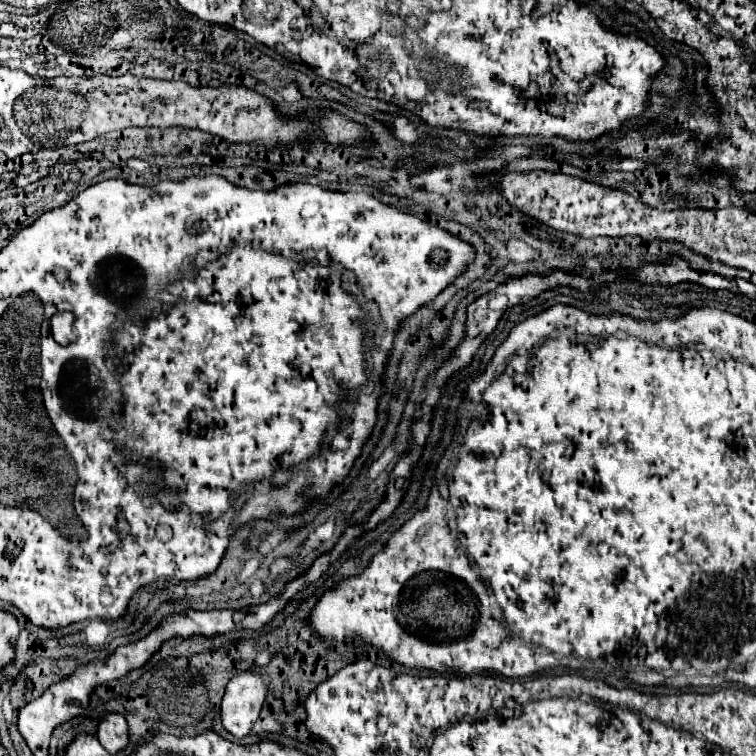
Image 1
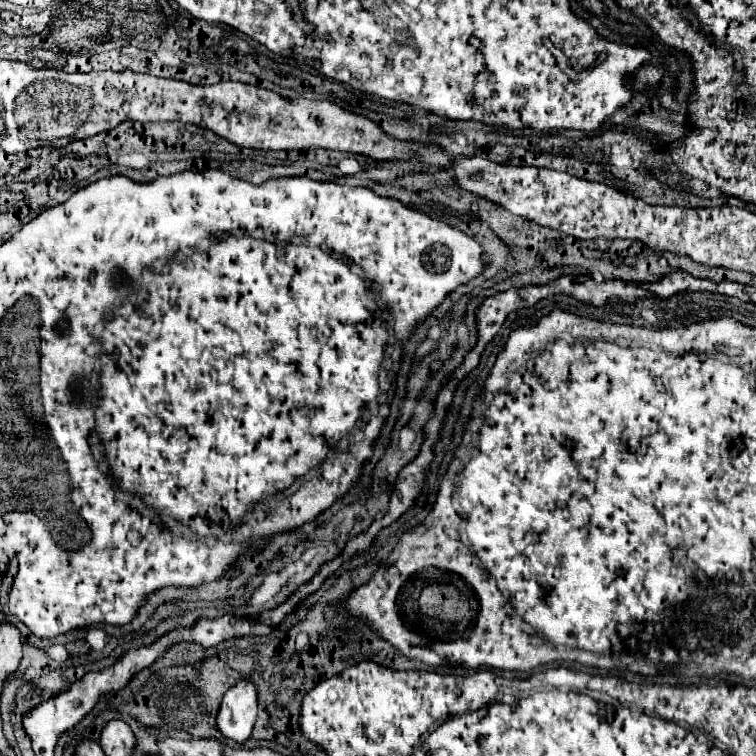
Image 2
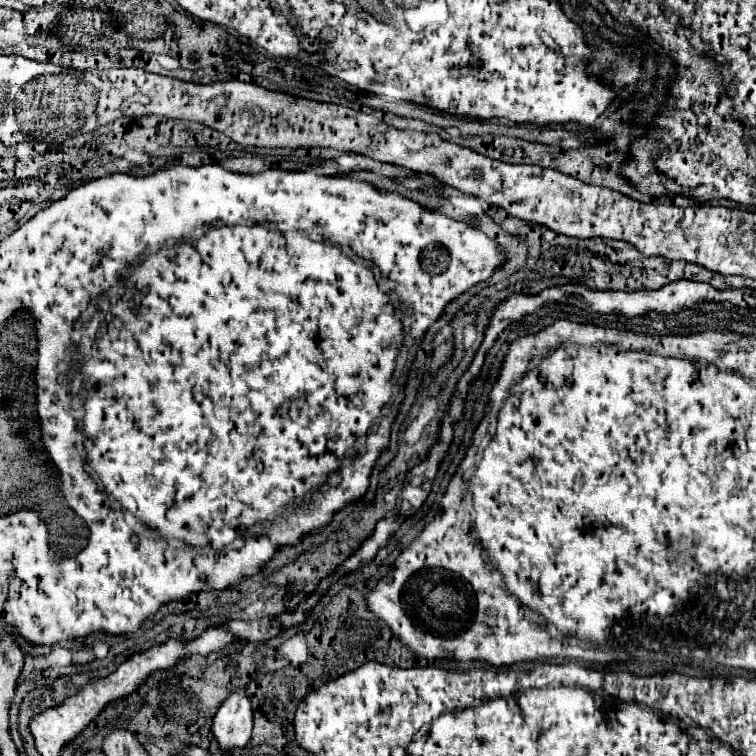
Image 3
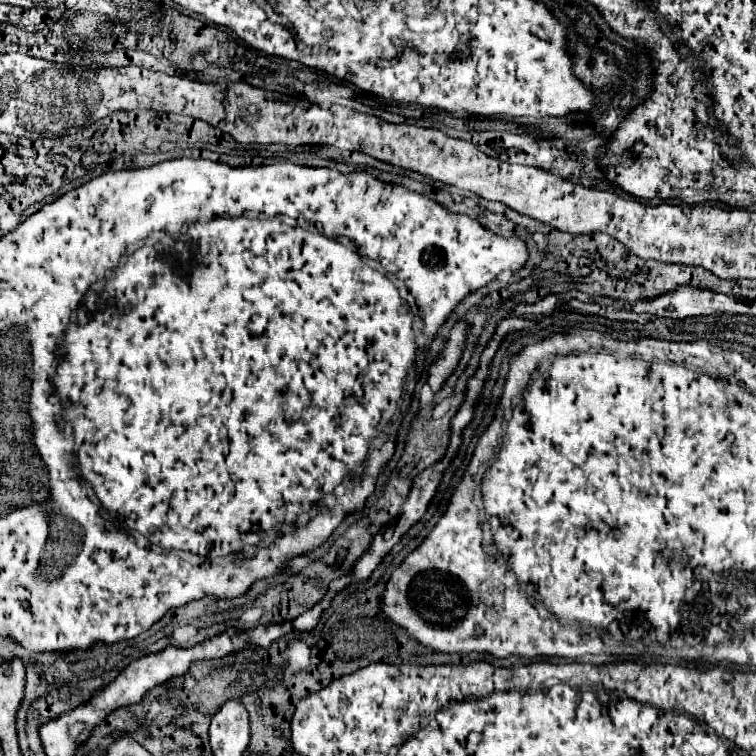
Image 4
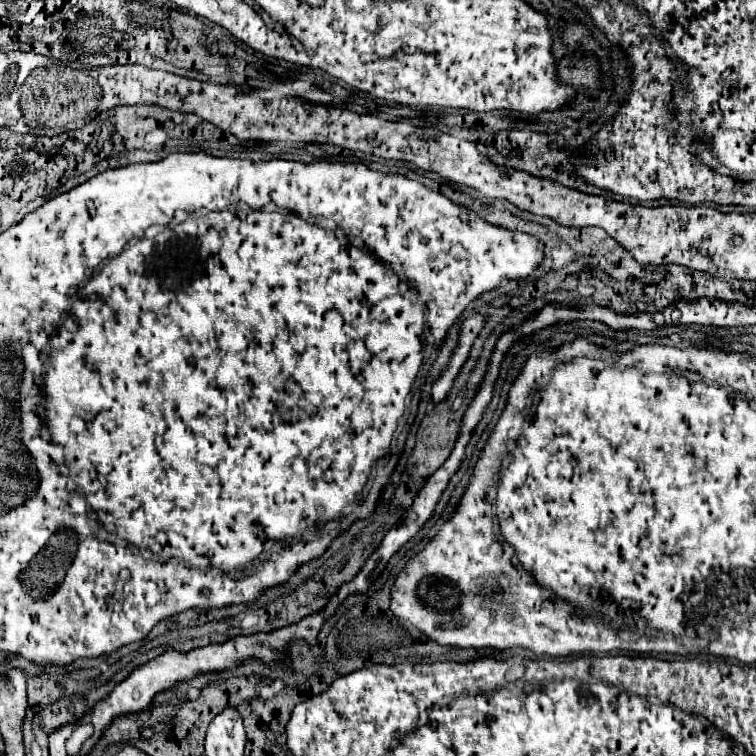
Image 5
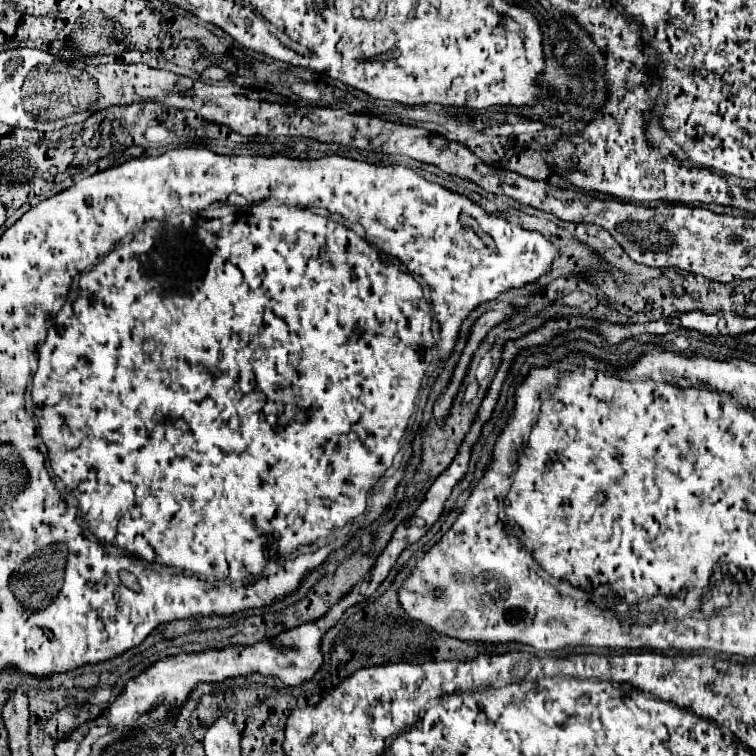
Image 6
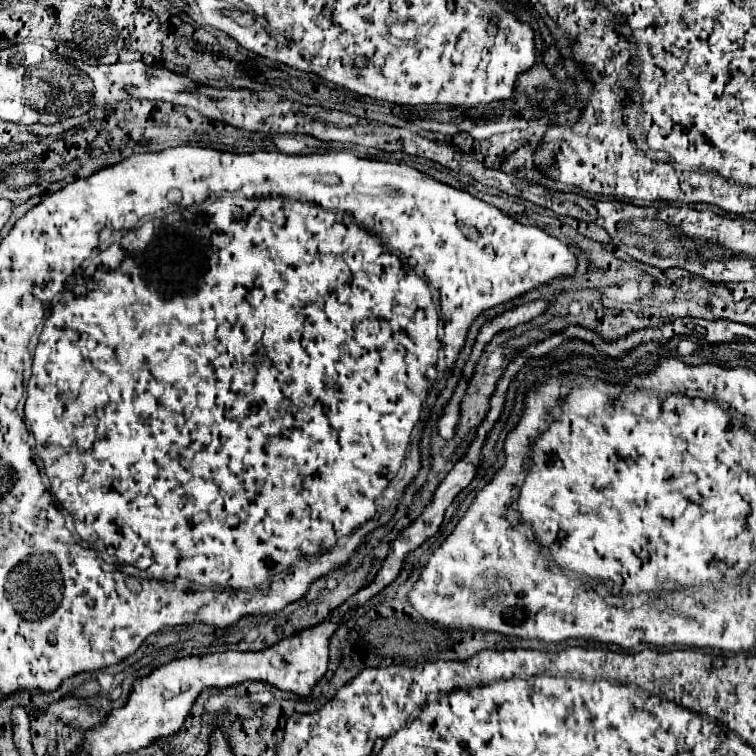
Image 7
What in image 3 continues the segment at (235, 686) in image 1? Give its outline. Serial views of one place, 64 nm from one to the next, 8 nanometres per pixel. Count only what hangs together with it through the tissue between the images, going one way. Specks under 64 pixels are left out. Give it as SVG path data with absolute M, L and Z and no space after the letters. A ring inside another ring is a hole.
M230 694L218 708L212 720L212 736L226 754L234 748L244 748L252 732L252 706L246 694Z

